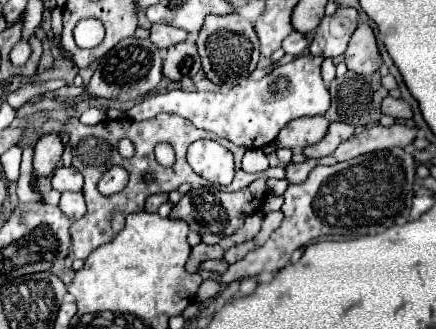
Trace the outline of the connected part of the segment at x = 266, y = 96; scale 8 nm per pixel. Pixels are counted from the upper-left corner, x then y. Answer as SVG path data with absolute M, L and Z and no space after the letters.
M302 54L292 62L274 68L262 80L248 80L242 86L234 86L230 92L184 92L170 90L164 94L154 94L142 102L136 102L128 110L128 118L134 122L150 120L156 114L170 112L186 120L192 120L196 128L210 130L218 138L226 138L236 146L262 148L276 140L278 132L294 118L302 116L322 116L330 108L330 92L320 76L322 58Z

